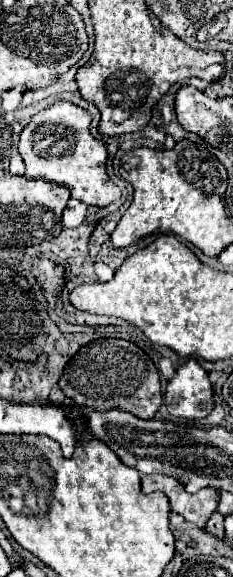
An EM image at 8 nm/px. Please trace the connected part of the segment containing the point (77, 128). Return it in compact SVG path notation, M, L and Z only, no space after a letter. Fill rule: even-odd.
M58 100L30 118L20 134L18 152L26 164L28 178L42 178L62 184L70 190L72 198L84 204L108 206L120 198L120 188L106 174L108 154L104 142L96 140L88 126L90 114L84 108L68 100Z

